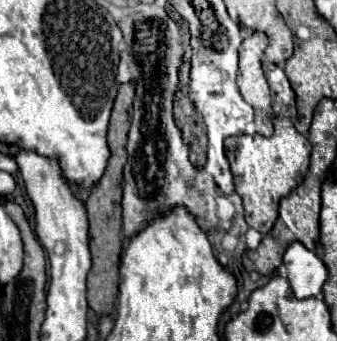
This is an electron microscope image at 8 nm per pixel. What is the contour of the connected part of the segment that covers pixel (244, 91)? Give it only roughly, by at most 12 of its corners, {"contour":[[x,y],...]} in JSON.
{"contour":[[265,33],[239,47],[237,87],[255,109],[257,133],[273,135],[273,109],[261,57]]}

